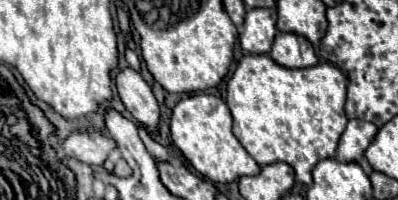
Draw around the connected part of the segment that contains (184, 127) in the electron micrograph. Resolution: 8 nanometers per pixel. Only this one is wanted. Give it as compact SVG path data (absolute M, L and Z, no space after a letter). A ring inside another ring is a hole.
M197 93L179 101L171 115L171 137L173 143L181 149L185 159L209 181L213 183L231 183L245 175L257 175L261 167L257 161L243 149L231 131L231 111L227 103L215 95Z

